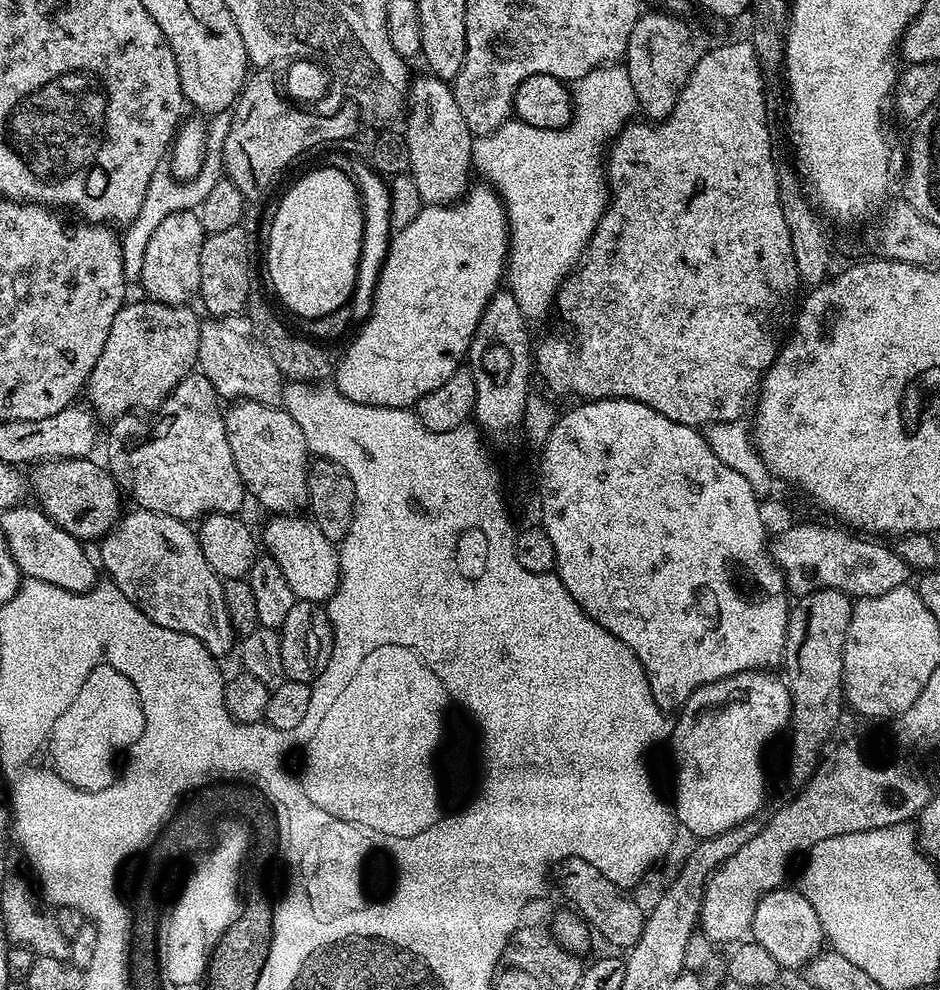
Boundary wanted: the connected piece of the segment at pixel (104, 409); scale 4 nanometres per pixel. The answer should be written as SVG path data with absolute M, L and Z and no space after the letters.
M151 298L143 299L136 300L133 304L132 301L125 303L124 307L118 310L118 314L114 314L106 346L102 354L98 354L98 362L94 362L94 370L88 375L87 403L101 421L118 420L140 410L136 408L159 409L164 399L176 389L178 382L182 382L182 378L186 378L197 367L201 317L196 317L192 306L159 304Z

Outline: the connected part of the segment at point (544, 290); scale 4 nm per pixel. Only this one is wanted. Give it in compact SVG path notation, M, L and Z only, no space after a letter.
M624 66L590 70L582 79L575 81L571 93L572 121L565 128L535 128L512 118L488 136L477 136L472 142L475 171L480 171L488 179L485 181L495 188L508 216L506 288L514 294L514 302L518 302L525 318L540 316L543 312L551 313L560 283L571 276L581 263L584 250L610 199L602 171L606 145L615 140L624 125L635 117L632 115L638 112L634 86L630 86L628 69Z

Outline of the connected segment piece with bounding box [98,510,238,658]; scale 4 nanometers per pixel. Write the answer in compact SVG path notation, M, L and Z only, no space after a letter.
M135 510L135 511L136 512L130 513L129 516L128 513L121 515L118 523L112 529L109 530L108 535L103 537L103 539L99 541L98 547L100 547L100 560L101 560L101 561L99 560L99 563L102 565L102 568L103 568L102 563L104 563L104 568L106 571L108 571L107 579L111 581L111 583L115 584L118 590L122 590L122 594L126 594L126 598L130 602L134 602L137 606L139 606L143 610L143 612L145 612L145 614L150 617L150 619L152 619L154 622L158 622L158 626L162 626L166 630L178 630L182 634L190 634L190 638L198 638L198 642L202 642L202 646L206 646L206 650L210 650L210 654L212 656L217 658L223 658L223 656L226 655L227 652L230 651L231 648L234 647L236 643L238 643L238 637L236 631L232 629L232 623L230 622L230 614L226 610L226 598L224 597L224 581L221 580L220 577L216 575L216 571L210 566L210 562L206 562L206 554L202 554L202 546L198 542L196 532L193 531L193 529L191 530L188 529L191 527L189 527L189 525L185 523L185 521L179 520L178 518L170 518L169 516L163 516L162 514L158 514L157 512L145 512L143 510Z

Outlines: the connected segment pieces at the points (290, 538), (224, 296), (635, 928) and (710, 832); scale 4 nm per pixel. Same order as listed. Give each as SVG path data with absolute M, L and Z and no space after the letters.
M276 514L271 517L272 521L264 528L264 536L262 532L262 544L264 544L268 549L266 549L267 555L272 558L274 562L278 564L281 568L281 573L286 578L286 582L289 583L290 589L292 589L296 600L309 600L315 604L323 605L336 593L336 588L340 584L340 553L338 551L337 545L326 538L326 534L322 534L322 530L318 530L318 526L314 521L312 521L307 515L304 514Z
M241 226L205 235L202 246L202 278L198 300L204 303L209 317L235 316L248 306L248 295L254 291L252 284L253 249L248 247L248 230Z
M575 858L562 860L559 861L559 868L561 874L564 875L564 896L573 904L571 907L595 931L597 928L614 947L621 948L621 950L633 948L644 929L645 909L640 909L628 897L631 895L625 889L610 882L610 878L606 878L606 874L602 874L595 866L590 866L590 862Z
M753 670L751 672L739 672L733 676L722 678L713 684L704 684L685 702L683 708L679 709L680 721L672 732L672 756L676 759L676 804L674 803L674 815L681 829L693 832L696 838L707 838L717 836L731 828L737 828L745 820L751 820L757 815L756 811L764 804L764 764L760 759L764 756L764 747L768 744L771 736L776 736L780 731L787 729L792 715L792 699L788 693L788 685L779 675L771 676L768 670Z

